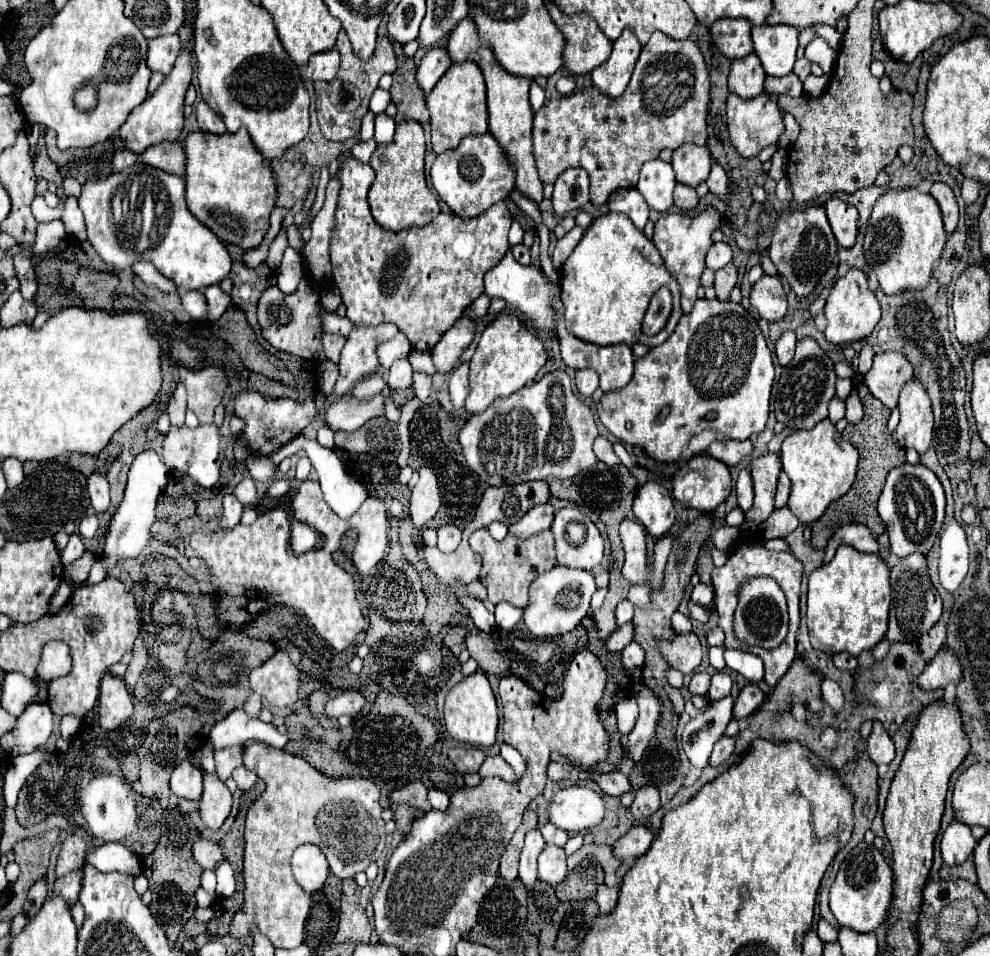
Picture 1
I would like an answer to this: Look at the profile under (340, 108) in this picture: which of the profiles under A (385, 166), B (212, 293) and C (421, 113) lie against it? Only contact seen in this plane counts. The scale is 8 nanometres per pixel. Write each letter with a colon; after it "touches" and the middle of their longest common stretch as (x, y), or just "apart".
A: apart
B: apart
C: touches (395, 57)

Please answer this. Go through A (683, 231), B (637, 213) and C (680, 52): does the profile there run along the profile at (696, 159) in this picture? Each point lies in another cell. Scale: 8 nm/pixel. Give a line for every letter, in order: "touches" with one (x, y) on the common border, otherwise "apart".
A: apart
B: apart
C: touches (690, 142)

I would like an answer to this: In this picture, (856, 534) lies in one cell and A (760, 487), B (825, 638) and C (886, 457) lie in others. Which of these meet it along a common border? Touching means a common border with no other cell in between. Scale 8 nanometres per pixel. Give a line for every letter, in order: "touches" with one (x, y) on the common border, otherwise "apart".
A: apart
B: touches (850, 546)
C: touches (851, 523)

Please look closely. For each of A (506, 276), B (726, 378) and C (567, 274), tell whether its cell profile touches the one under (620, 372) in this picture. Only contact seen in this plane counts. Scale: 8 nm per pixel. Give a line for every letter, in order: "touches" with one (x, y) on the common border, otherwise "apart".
A: touches (556, 320)
B: touches (627, 382)
C: touches (581, 338)

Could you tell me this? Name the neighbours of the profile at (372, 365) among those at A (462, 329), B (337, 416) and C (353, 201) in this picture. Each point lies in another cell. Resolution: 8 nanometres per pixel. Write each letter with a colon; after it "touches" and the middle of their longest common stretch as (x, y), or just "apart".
A: apart
B: touches (341, 396)
C: touches (379, 324)

